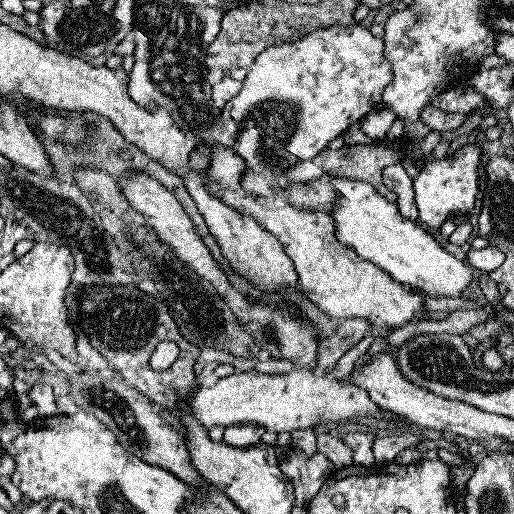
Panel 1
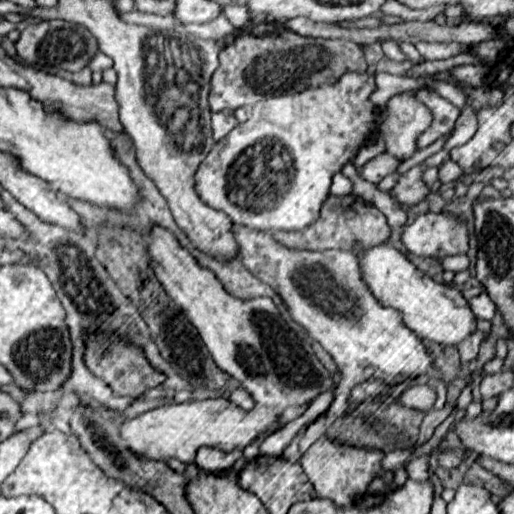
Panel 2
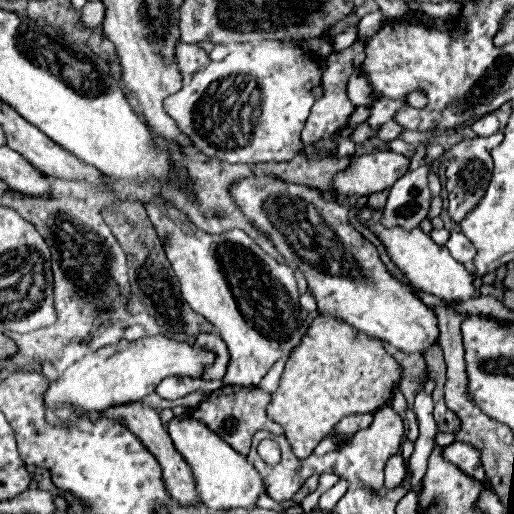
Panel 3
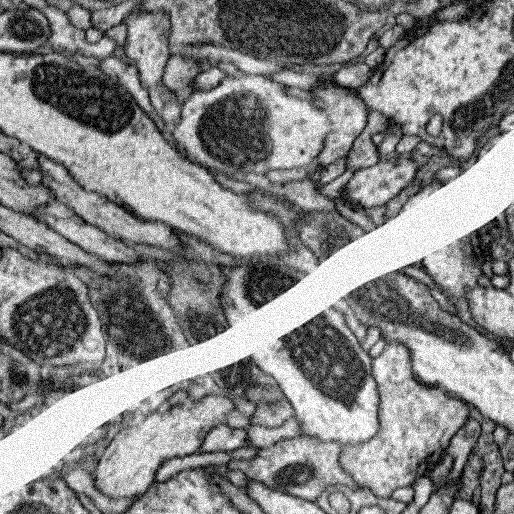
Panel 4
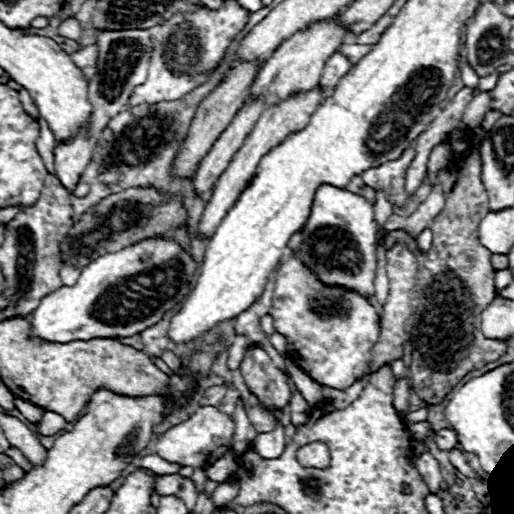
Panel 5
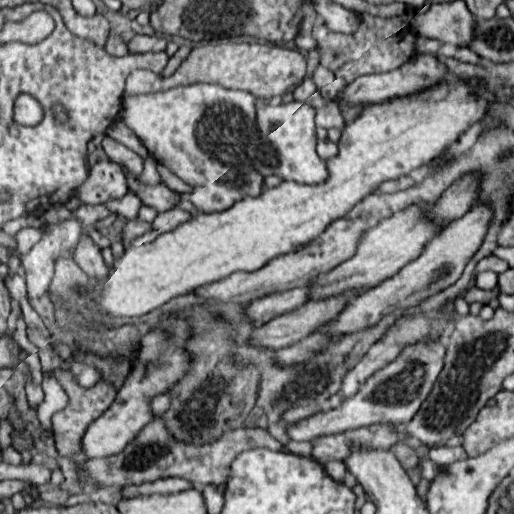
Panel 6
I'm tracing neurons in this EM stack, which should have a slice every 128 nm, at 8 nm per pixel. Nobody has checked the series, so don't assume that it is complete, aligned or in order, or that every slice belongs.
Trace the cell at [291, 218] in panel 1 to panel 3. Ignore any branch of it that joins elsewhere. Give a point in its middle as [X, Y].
[347, 278]

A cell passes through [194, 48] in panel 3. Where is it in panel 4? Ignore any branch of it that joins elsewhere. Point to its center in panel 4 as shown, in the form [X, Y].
[179, 72]

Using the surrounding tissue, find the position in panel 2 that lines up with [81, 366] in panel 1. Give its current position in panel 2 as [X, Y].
[55, 382]

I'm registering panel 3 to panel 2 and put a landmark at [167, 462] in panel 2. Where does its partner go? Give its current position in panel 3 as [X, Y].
[132, 391]

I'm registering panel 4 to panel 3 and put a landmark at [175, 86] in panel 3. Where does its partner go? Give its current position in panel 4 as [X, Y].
[187, 101]

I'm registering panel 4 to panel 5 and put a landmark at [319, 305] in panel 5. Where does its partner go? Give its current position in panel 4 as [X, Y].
[285, 146]

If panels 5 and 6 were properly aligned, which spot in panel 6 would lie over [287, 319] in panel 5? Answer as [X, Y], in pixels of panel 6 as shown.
[194, 170]

